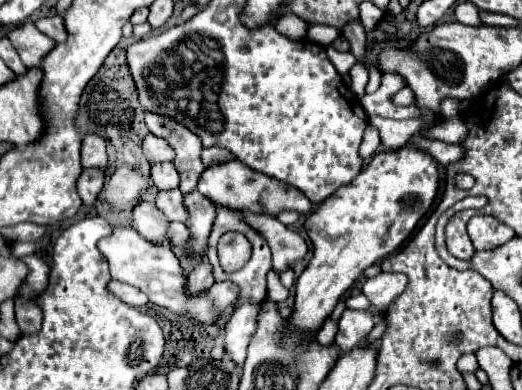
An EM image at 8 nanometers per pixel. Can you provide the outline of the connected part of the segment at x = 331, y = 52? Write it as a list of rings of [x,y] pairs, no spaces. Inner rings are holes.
[[[327,46],[325,51],[330,62],[341,75],[348,73],[357,62],[355,56],[350,51],[341,52],[334,49],[332,46]]]

